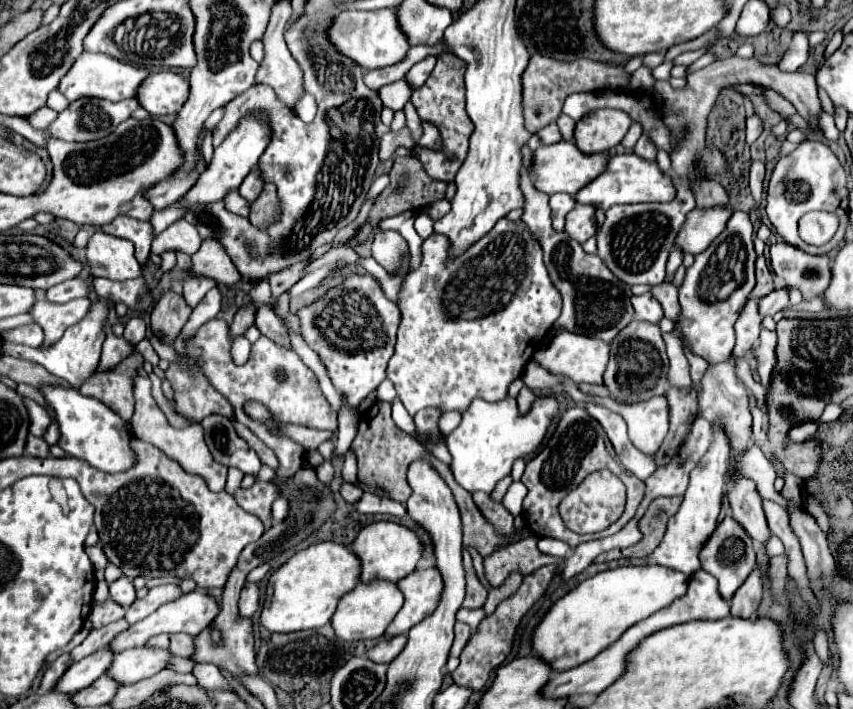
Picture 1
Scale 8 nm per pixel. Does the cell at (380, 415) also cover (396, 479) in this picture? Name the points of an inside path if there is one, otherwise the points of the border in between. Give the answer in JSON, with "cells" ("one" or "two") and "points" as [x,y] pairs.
{"cells":"one","points":[[382,424],[387,431],[392,470]]}

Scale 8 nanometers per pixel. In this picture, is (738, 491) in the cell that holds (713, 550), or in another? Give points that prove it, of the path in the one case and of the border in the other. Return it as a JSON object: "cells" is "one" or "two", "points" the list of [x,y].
{"cells":"two","points":[[730,513],[735,522],[738,522],[739,526],[743,527],[743,530],[753,539],[755,544]]}

